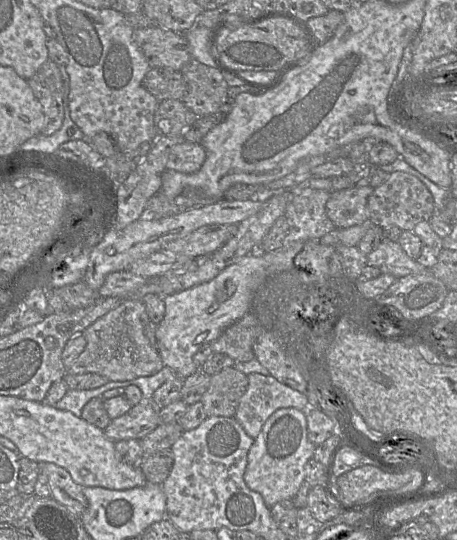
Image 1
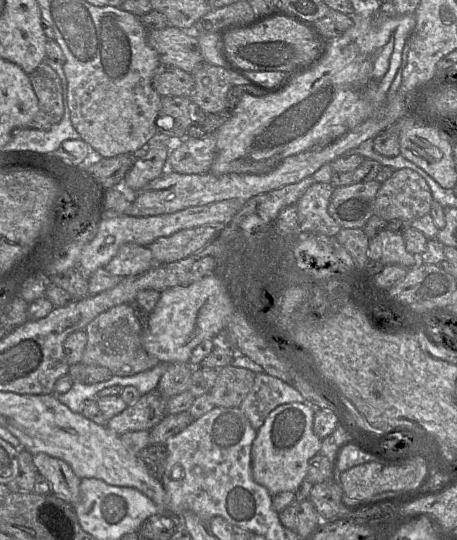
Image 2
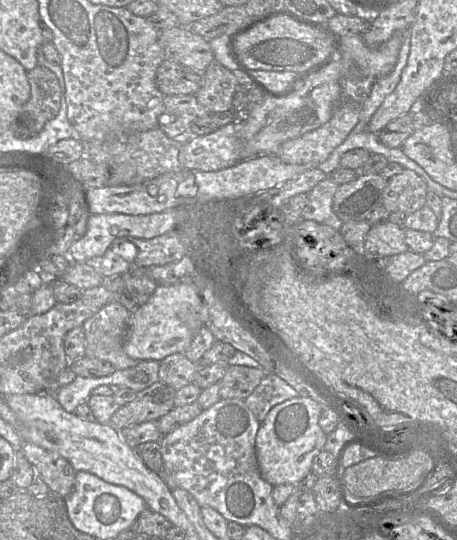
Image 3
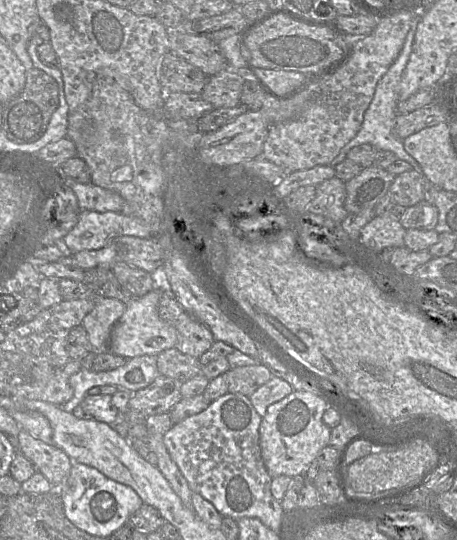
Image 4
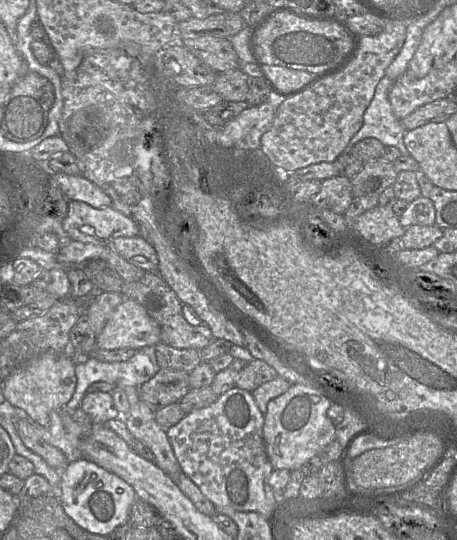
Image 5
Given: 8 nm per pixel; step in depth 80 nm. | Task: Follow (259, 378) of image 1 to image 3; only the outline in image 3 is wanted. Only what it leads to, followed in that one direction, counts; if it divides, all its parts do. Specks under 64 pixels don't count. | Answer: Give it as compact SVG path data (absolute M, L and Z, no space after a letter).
M266 373L244 401L256 419L262 423L272 407L297 396L298 392L286 381L275 373Z

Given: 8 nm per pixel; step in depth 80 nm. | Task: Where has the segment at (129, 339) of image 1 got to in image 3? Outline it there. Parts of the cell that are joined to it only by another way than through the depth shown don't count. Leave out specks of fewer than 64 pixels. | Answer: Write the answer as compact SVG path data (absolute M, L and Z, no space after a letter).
M112 302L85 320L85 356L107 361L116 370L134 367L142 361L129 357L123 350L130 314L119 302Z

